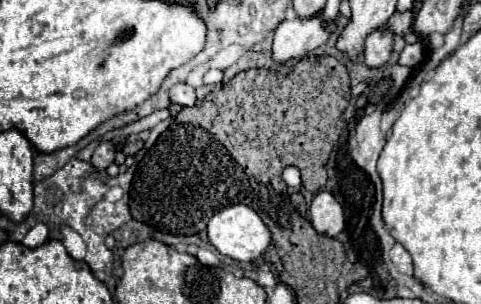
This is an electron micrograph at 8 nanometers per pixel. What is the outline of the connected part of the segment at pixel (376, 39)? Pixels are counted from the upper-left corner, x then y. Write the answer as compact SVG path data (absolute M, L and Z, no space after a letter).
M389 25L379 27L377 31L373 31L367 41L365 41L365 63L369 67L381 67L389 61L393 51L393 33L389 29Z

